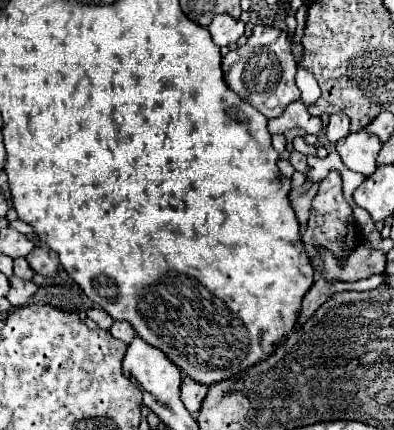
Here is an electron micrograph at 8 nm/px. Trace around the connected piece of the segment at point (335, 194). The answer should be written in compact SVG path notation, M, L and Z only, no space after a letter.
M330 171L328 177L320 183L316 197L312 199L310 219L306 233L302 235L304 245L312 245L314 249L330 251L338 261L344 261L354 249L363 244L363 241L354 241L360 236L360 231L352 213L352 207L346 203L342 195L342 177L338 171Z

